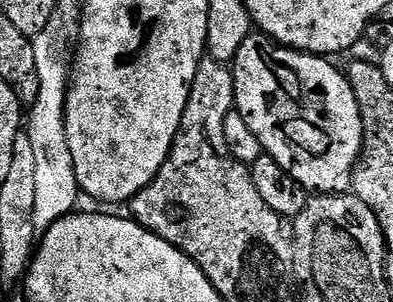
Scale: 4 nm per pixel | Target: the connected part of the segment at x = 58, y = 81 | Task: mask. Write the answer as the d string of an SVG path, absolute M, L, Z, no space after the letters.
M51 32L38 33L31 41L37 59L39 87L27 115L27 135L38 154L34 224L41 231L46 231L54 222L74 212L78 206L76 203L81 198L73 153L69 149L67 137L66 106L71 78L71 50L69 51L65 34Z

